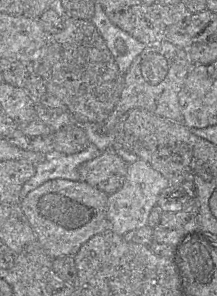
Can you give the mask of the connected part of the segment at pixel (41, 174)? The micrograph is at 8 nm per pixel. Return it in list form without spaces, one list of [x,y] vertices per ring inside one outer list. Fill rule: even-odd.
[[[93,145],[76,154],[52,154],[44,157],[36,164],[36,172],[22,187],[20,200],[24,199],[27,194],[53,179],[64,179],[70,181],[80,181],[78,173],[79,166],[91,159],[97,157],[101,152]]]

